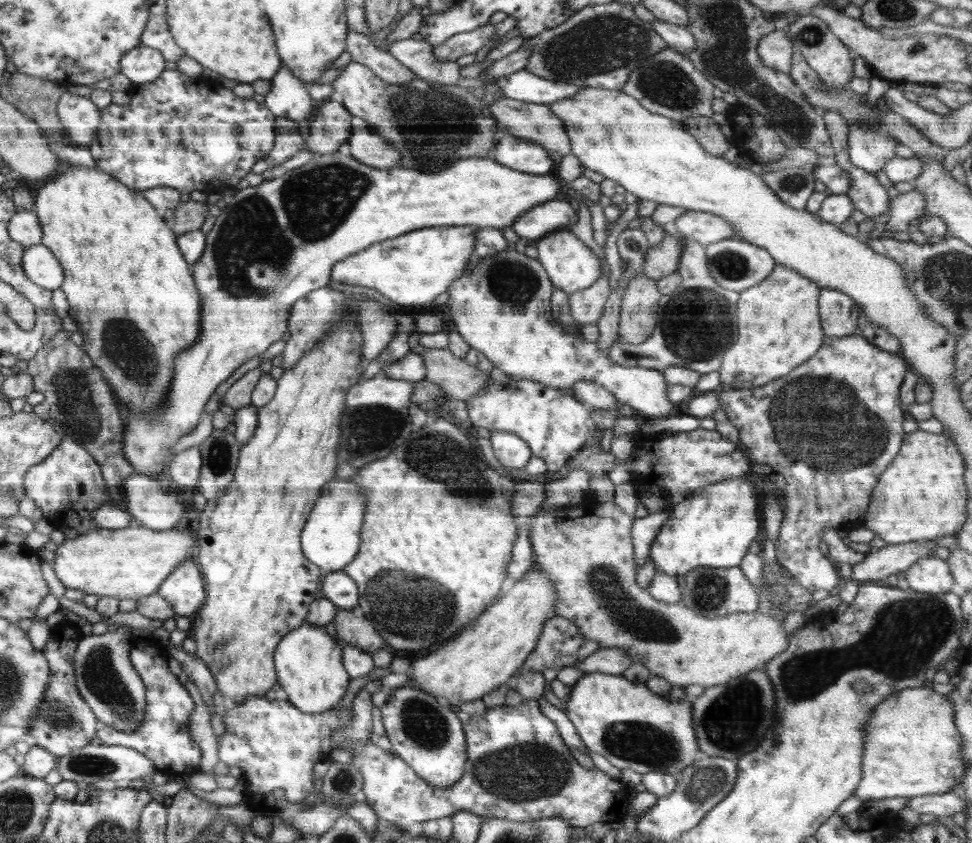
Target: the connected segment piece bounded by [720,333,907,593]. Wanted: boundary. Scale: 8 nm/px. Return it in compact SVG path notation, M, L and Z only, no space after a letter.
M861 334L844 336L843 338L825 337L820 349L808 362L800 364L796 370L792 370L790 374L782 376L767 382L762 386L754 388L744 388L742 390L731 390L724 392L720 390L721 410L726 413L728 421L734 425L739 432L739 440L746 446L750 457L754 460L755 464L766 468L769 472L773 470L776 474L782 474L786 482L782 486L785 494L786 507L784 508L784 516L781 523L781 528L778 534L778 541L776 545L776 558L784 569L788 570L788 574L794 576L794 580L804 586L806 590L814 592L815 590L828 590L831 591L841 578L837 565L828 557L824 557L819 552L819 544L822 541L822 533L826 529L834 529L836 531L844 529L847 532L863 526L864 519L866 518L866 509L870 505L872 499L872 489L878 483L882 470L894 460L894 456L898 454L904 435L906 435L902 425L904 420L904 412L906 409L900 402L900 387L904 376L906 376L907 364L899 354L892 354L888 351L881 350L876 346L870 344L863 338Z

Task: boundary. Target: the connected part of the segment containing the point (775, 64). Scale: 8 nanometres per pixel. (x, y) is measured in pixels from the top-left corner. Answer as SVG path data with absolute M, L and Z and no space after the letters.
M774 30L758 42L757 53L764 65L788 75L791 72L793 46L786 30Z

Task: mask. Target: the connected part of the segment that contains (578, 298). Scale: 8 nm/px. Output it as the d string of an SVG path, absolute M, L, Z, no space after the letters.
M600 276L589 288L570 293L571 318L582 325L595 323L602 317L610 294L610 286L604 276Z

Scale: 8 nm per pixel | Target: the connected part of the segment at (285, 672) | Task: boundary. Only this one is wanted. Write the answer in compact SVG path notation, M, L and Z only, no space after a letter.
M307 621L278 642L273 656L277 682L284 688L287 701L294 708L318 714L340 704L351 680L342 662L343 647L344 644L334 640L324 627Z

